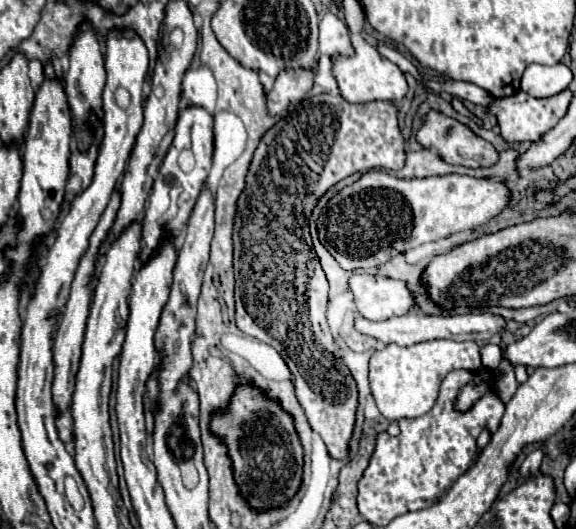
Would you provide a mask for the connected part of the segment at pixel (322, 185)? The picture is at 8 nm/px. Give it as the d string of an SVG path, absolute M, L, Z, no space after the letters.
M323 93L303 99L263 135L247 173L247 187L239 197L233 231L237 327L245 335L255 337L281 353L295 375L295 393L311 427L321 435L327 451L335 459L347 457L347 443L353 433L357 411L357 385L337 355L333 335L325 321L329 285L319 265L319 257L311 247L307 219L315 207L315 199L319 199L337 181L369 169L397 171L403 169L403 165L403 135L397 125L397 109L389 101L353 105L341 99L341 95Z

